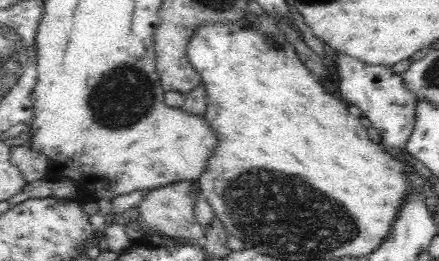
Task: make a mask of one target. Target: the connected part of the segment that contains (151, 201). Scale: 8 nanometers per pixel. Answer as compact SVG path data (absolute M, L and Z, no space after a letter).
M179 180L174 184L155 188L149 191L146 196L137 204L137 211L140 213L141 221L131 221L129 225L119 227L126 233L131 244L139 244L143 239L145 231L158 231L161 235L177 237L204 242L204 228L198 223L194 216L195 195L198 194L198 182L194 180Z

